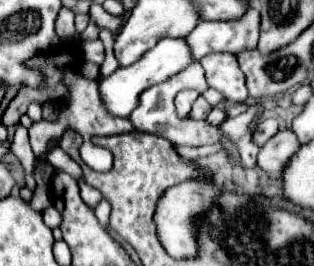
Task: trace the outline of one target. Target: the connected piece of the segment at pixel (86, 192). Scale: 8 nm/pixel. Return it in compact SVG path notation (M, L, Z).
M79 179L77 185L79 185L79 189L81 189L81 197L83 197L83 201L89 203L89 207L95 207L95 205L101 201L101 193L99 193L95 187L87 185L85 179Z

